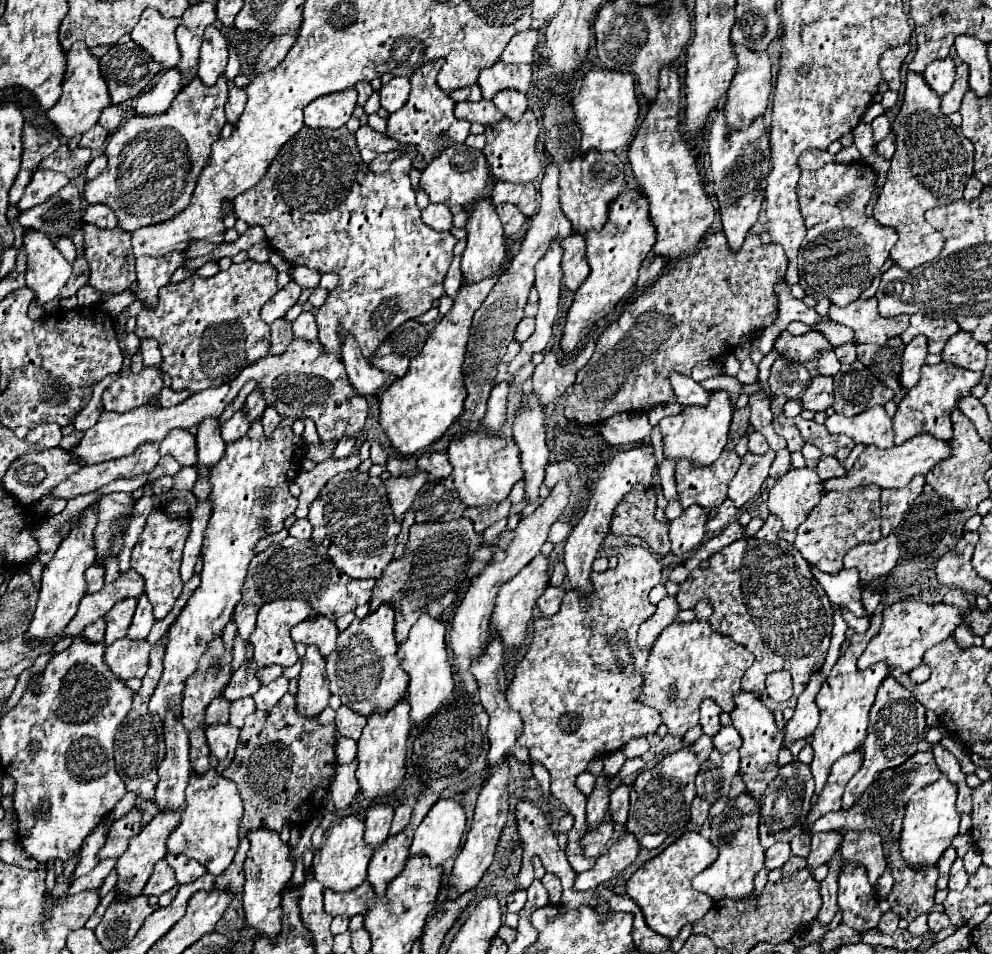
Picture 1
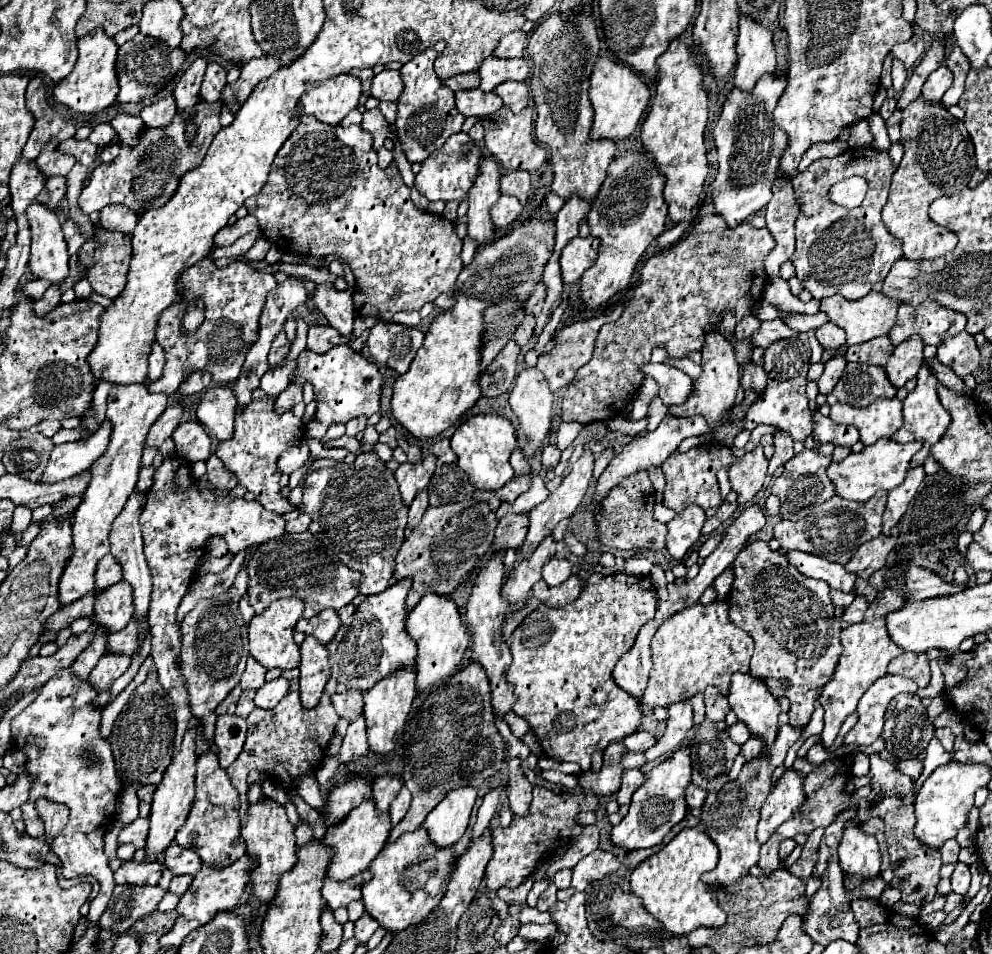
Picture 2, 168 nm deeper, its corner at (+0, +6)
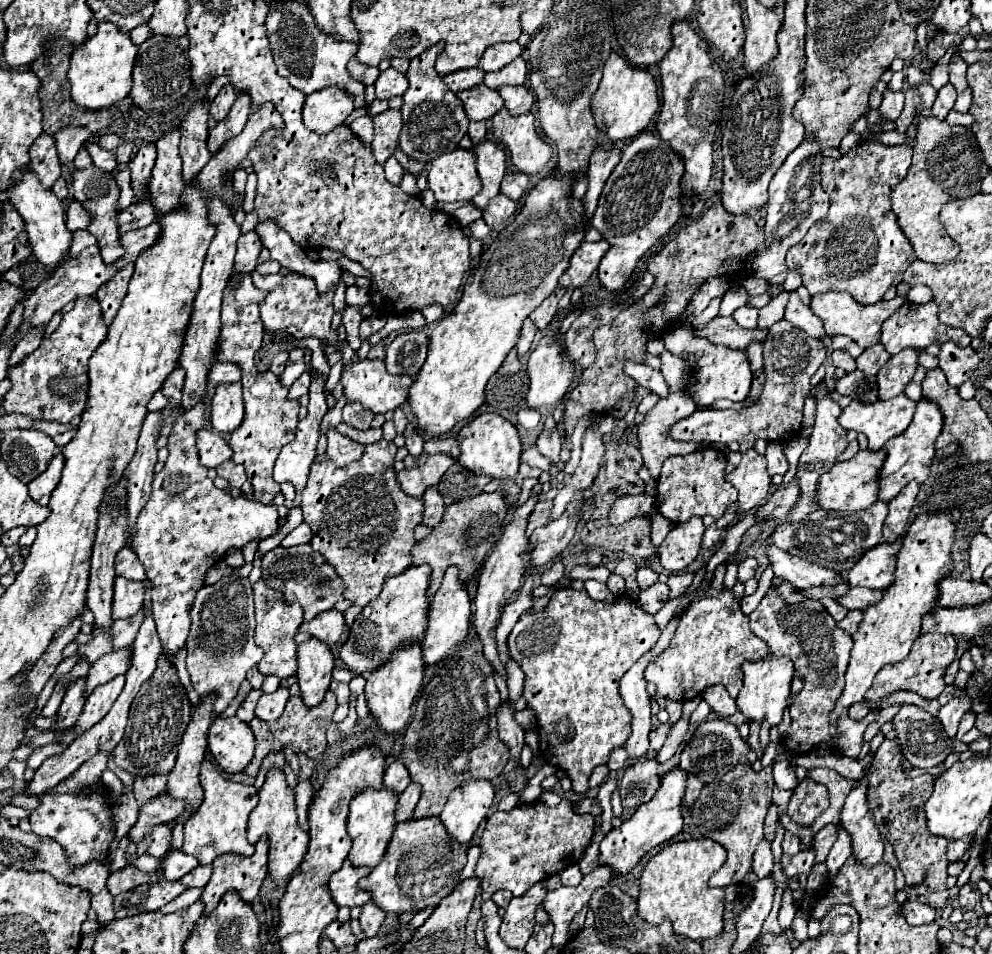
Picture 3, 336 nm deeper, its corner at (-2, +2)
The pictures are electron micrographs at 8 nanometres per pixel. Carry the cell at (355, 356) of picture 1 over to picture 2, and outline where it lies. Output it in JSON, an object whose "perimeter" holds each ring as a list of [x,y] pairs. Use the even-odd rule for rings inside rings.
{"perimeter":[[[331,283],[317,285],[313,293],[317,309],[327,317],[329,325],[339,331],[347,343],[355,341],[353,337],[353,321],[355,321],[355,309],[351,301],[351,291],[335,291]]]}

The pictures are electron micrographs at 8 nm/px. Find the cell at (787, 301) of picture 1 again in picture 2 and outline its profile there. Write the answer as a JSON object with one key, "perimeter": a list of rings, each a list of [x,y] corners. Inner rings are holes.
{"perimeter":[[[777,179],[773,185],[773,199],[765,207],[767,229],[775,237],[777,245],[765,259],[765,271],[769,277],[779,277],[779,269],[791,259],[795,251],[795,219],[799,213],[799,203],[793,195],[789,179]]]}

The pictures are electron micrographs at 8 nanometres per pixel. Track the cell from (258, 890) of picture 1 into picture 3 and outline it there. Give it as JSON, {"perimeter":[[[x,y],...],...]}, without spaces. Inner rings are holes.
{"perimeter":[[[269,769],[267,779],[259,791],[259,805],[253,809],[249,817],[247,837],[251,843],[257,843],[263,835],[269,837],[269,875],[275,881],[291,877],[299,871],[303,855],[307,853],[309,835],[299,827],[297,813],[295,813],[295,793],[287,785],[285,773],[281,769]]]}

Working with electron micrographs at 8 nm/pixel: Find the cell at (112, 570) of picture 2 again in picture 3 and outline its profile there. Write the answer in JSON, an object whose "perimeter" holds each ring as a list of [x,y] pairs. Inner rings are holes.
{"perimeter":[[[129,547],[119,551],[117,561],[115,561],[115,571],[117,571],[117,575],[123,575],[123,577],[133,579],[133,581],[145,581],[147,579],[145,567],[141,565],[139,557]]]}

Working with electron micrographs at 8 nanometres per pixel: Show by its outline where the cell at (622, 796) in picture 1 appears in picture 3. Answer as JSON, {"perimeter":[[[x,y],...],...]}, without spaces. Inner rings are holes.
{"perimeter":[[[639,757],[633,765],[629,765],[623,773],[619,783],[621,801],[623,801],[623,815],[621,819],[627,821],[639,809],[639,805],[647,803],[661,785],[661,775],[657,773],[657,759]]]}

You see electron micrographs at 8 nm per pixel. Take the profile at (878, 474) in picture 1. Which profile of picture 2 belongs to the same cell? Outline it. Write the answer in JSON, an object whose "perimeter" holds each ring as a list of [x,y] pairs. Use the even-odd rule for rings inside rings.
{"perimeter":[[[879,439],[877,443],[863,447],[861,453],[851,453],[841,463],[831,463],[827,469],[829,479],[837,487],[837,495],[849,501],[867,501],[873,497],[879,489],[895,489],[903,483],[905,473],[911,467],[913,455],[923,447],[923,441],[911,441],[911,443],[895,443],[893,439]]]}

